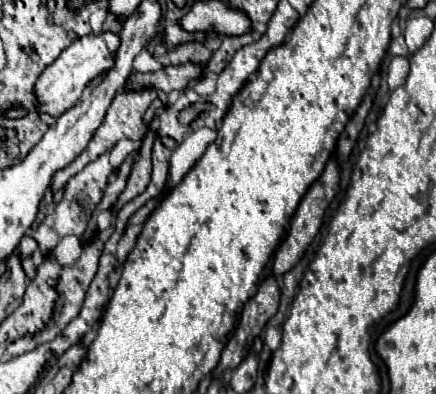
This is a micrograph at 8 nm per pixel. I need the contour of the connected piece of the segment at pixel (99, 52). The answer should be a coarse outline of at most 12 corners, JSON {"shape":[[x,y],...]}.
{"shape":[[120,34],[74,40],[36,82],[52,116],[80,100],[114,66]]}

